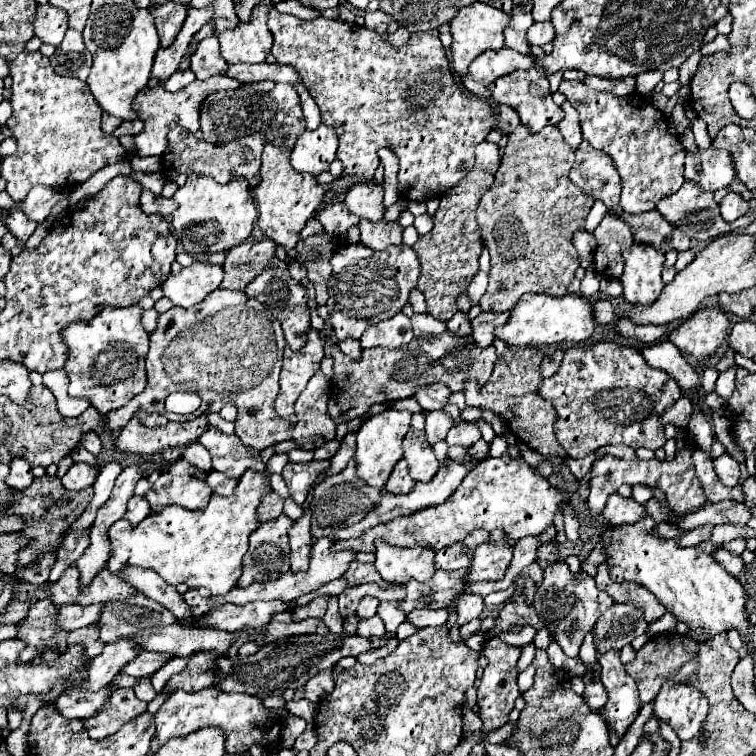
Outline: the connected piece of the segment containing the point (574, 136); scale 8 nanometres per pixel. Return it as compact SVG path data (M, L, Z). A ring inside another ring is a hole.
M567 101L563 103L563 111L565 111L565 117L561 119L561 123L559 123L557 127L559 127L561 135L565 137L565 141L567 141L573 149L577 149L577 147L581 145L581 141L583 141L581 127L579 127L579 113L577 113L577 109L573 109Z

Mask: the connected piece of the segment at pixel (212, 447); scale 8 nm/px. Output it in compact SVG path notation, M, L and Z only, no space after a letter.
M211 427L205 431L197 443L207 447L213 459L215 471L221 471L231 477L241 477L247 469L263 471L265 463L261 461L261 453L253 451L253 447L247 447L237 439L237 435L225 435L217 427Z

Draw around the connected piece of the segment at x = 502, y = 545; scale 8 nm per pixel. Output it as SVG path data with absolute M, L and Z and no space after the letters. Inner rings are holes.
M489 541L479 545L471 561L471 573L467 581L477 583L503 579L511 563L511 557L513 557L513 541L497 541L497 543Z

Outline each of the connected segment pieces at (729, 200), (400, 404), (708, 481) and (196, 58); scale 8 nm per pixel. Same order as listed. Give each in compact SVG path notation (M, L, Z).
M727 193L727 197L721 203L721 217L731 223L739 217L743 217L749 211L749 203L739 195L739 193Z
M409 397L409 399L403 399L403 401L397 401L397 403L393 403L393 405L389 405L389 407L393 407L393 409L397 409L397 411L409 411L409 413L423 413L423 409L421 409L421 405L413 399L413 397Z
M701 449L695 451L693 461L695 461L695 469L697 469L697 479L701 481L701 487L703 487L705 495L707 495L707 499L711 503L717 503L717 501L723 501L723 499L743 501L741 485L737 485L737 487L725 487L719 481L719 477L715 475L715 471L713 471L713 461Z
M215 35L201 39L195 53L191 55L191 69L197 75L197 79L221 75L227 69L225 59L219 55L219 41Z

